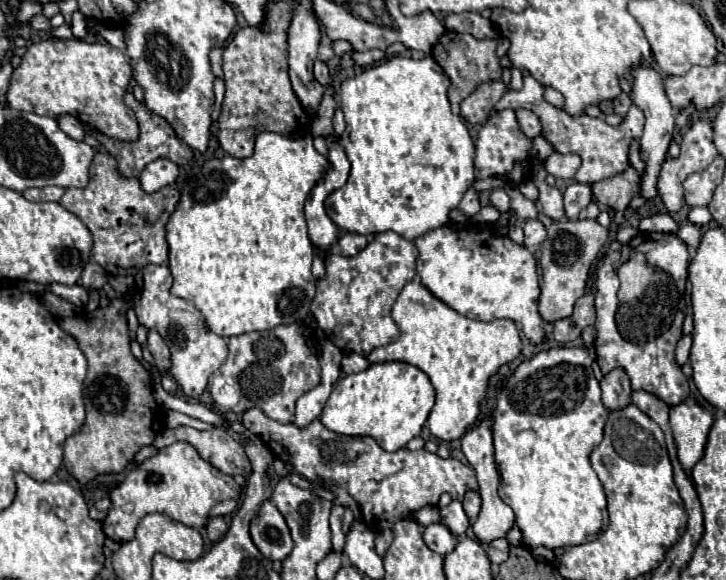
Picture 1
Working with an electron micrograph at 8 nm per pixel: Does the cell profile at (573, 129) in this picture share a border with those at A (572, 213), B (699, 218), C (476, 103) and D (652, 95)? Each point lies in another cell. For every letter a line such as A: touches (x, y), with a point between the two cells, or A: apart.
A: touches (581, 182)
B: apart
C: touches (500, 98)
D: touches (644, 118)

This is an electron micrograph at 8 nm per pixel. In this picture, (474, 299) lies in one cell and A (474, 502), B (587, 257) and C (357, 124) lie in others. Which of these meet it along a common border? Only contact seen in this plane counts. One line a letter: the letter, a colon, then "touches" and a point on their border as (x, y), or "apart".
A: apart
B: touches (539, 290)
C: touches (430, 230)

